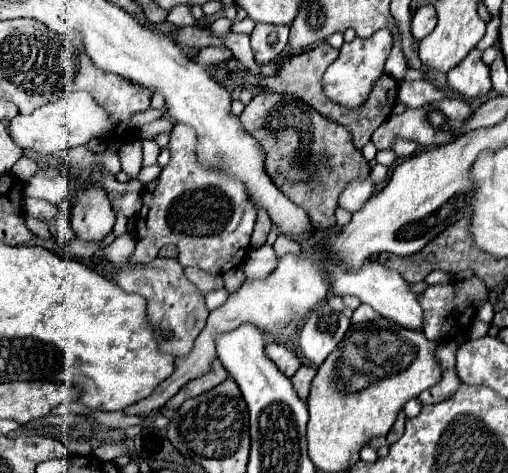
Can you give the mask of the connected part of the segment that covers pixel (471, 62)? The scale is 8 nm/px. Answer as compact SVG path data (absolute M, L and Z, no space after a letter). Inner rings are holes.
M474 48L452 72L448 72L448 86L464 98L478 98L488 94L492 84L488 66L480 58L480 50Z

